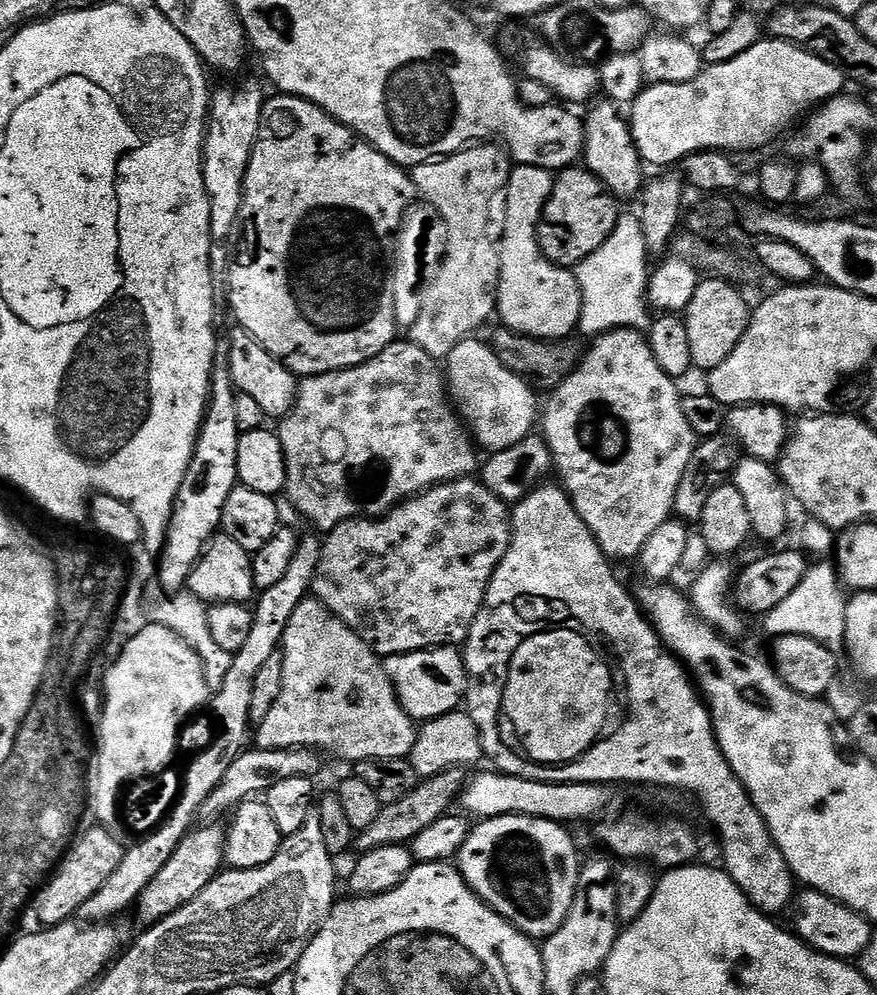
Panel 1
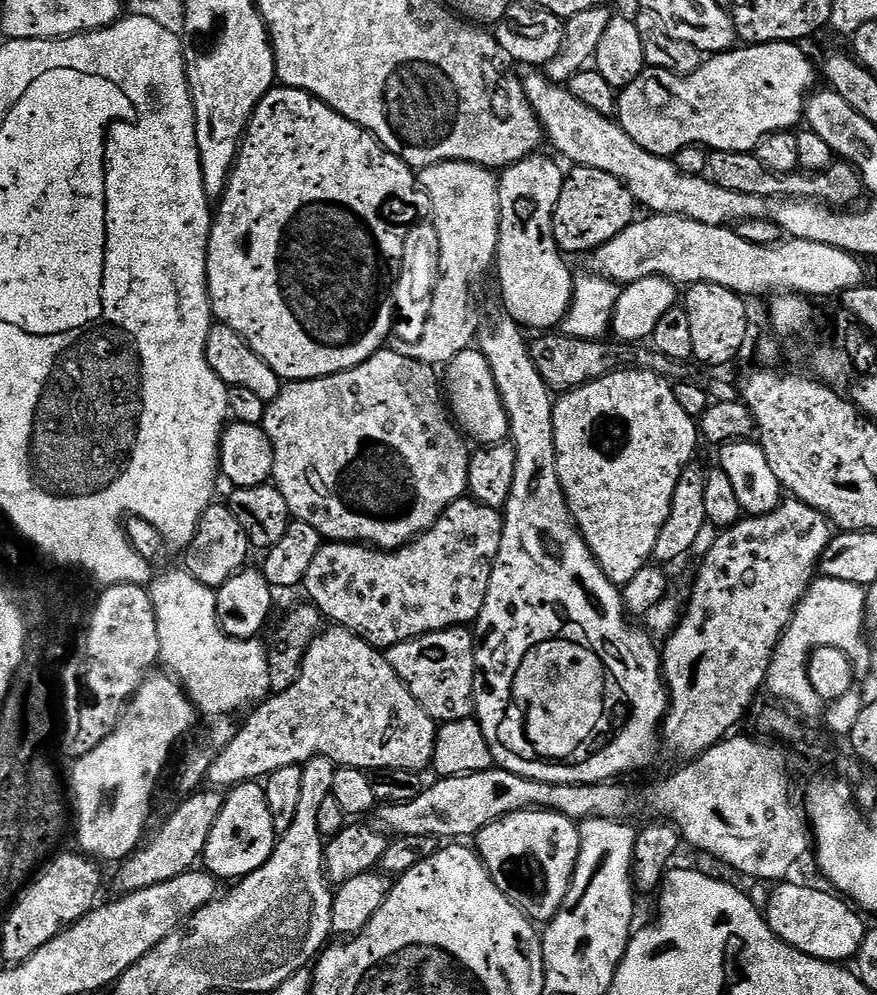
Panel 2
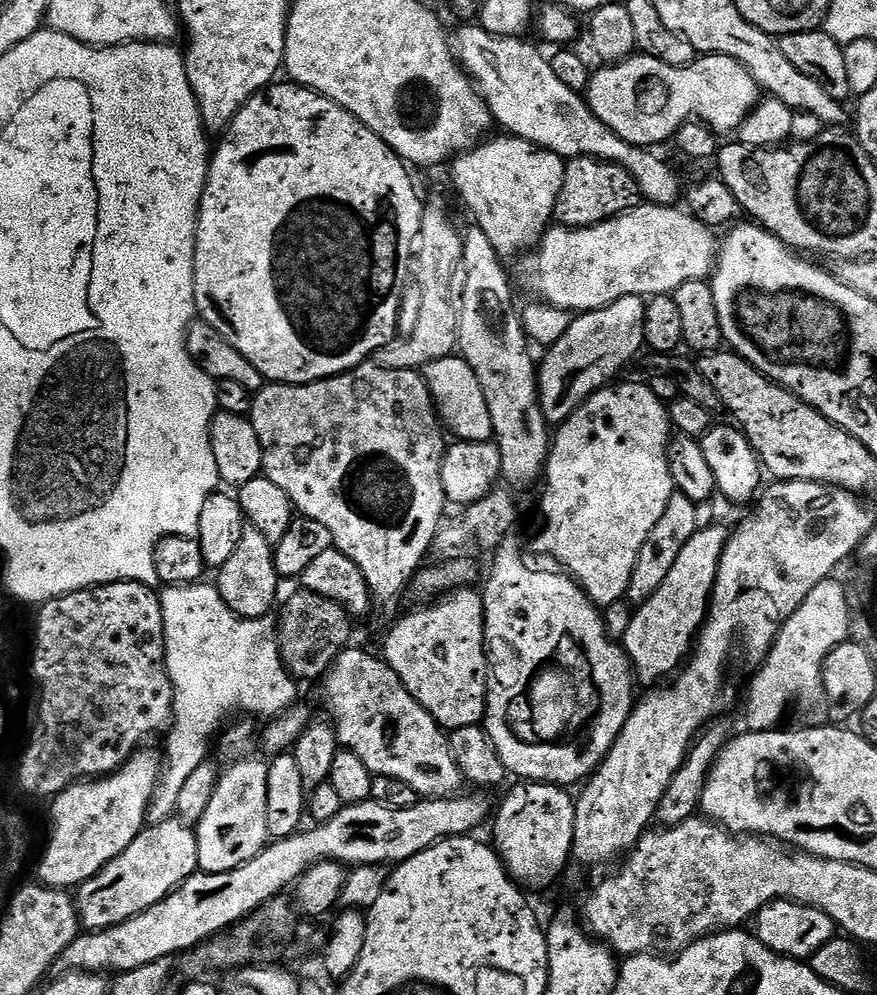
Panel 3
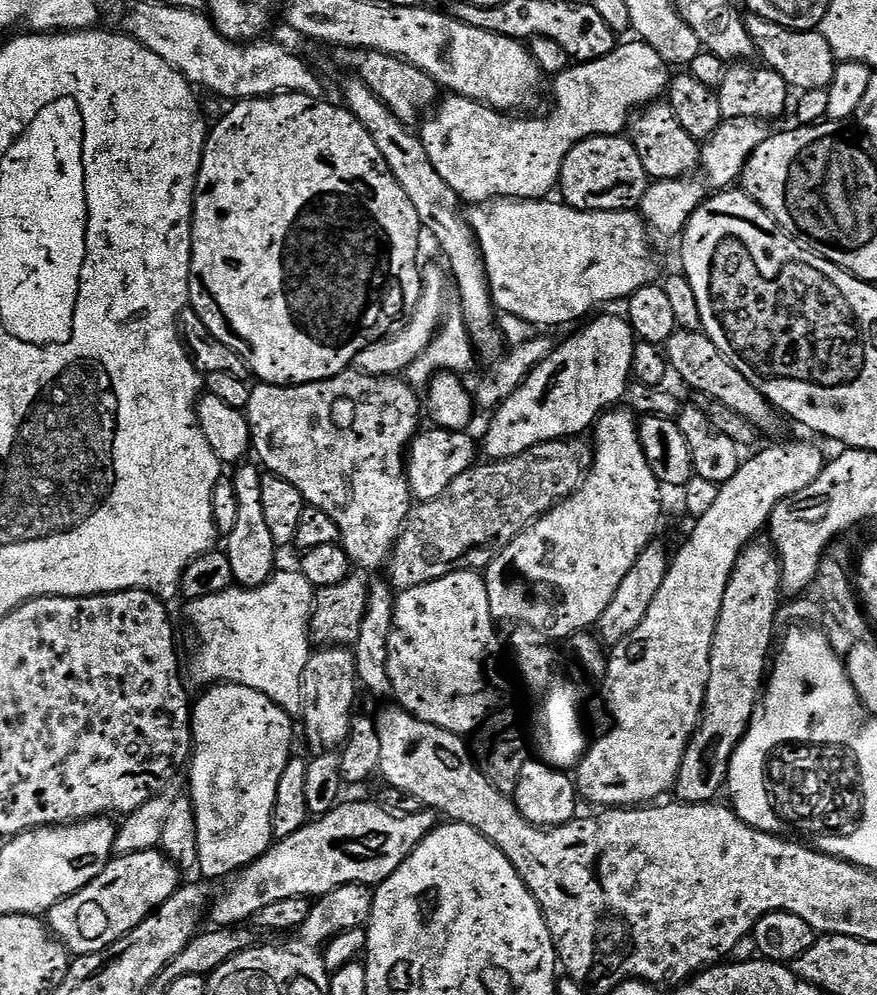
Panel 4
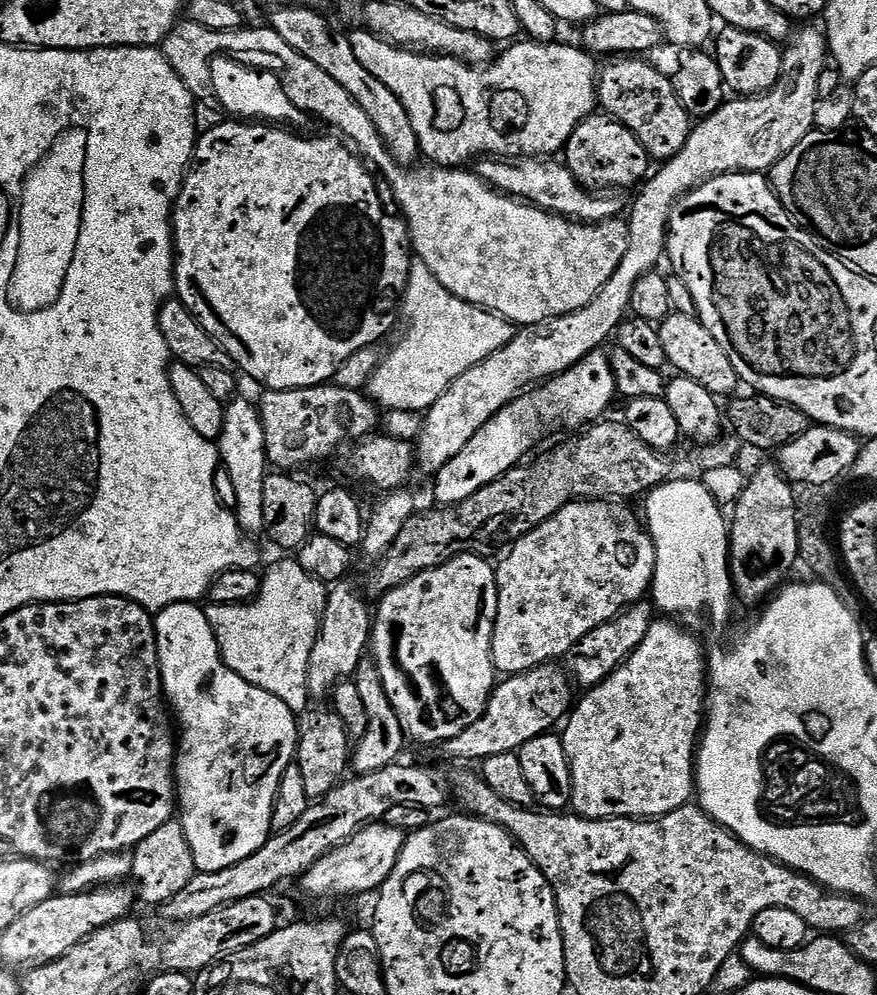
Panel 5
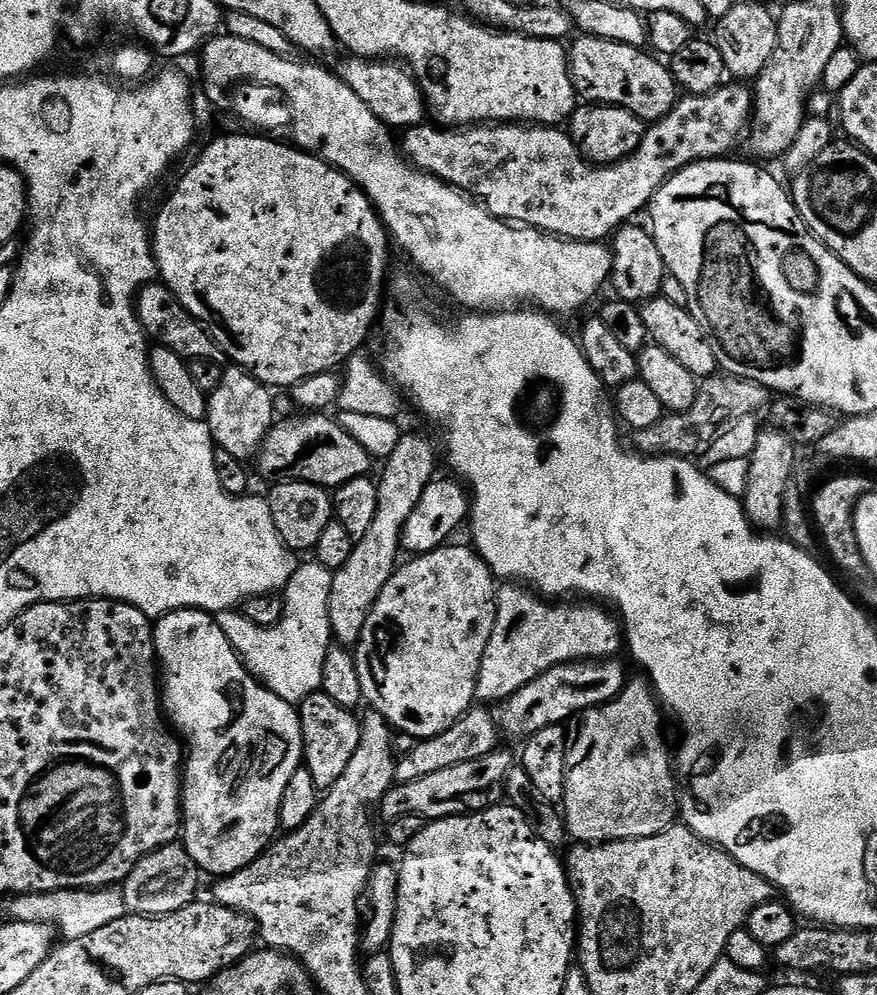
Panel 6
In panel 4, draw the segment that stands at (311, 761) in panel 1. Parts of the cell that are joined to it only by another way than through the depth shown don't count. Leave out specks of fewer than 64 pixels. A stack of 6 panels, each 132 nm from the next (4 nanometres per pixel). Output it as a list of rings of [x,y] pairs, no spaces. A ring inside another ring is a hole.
[[[151,848],[134,854],[116,856],[82,890],[53,906],[46,914],[46,923],[53,936],[73,957],[106,950],[118,938],[130,934],[143,920],[161,908],[181,887],[181,869],[163,851]]]

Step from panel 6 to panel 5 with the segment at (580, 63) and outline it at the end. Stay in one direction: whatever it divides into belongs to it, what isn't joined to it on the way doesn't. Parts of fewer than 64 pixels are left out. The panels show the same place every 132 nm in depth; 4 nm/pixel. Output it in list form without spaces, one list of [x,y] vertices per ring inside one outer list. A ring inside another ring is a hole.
[[[609,59],[605,63],[608,65],[605,68],[603,65],[599,69],[596,95],[603,115],[611,116],[613,120],[626,126],[626,130],[630,130],[634,134],[634,138],[638,138],[638,142],[642,142],[649,158],[656,162],[663,162],[674,158],[674,154],[678,154],[678,150],[682,150],[682,146],[686,146],[686,138],[693,130],[694,120],[693,117],[689,116],[686,106],[682,106],[682,102],[678,102],[678,94],[672,85],[671,75],[667,71],[665,73],[659,72],[654,65],[647,64],[644,60],[647,59]]]

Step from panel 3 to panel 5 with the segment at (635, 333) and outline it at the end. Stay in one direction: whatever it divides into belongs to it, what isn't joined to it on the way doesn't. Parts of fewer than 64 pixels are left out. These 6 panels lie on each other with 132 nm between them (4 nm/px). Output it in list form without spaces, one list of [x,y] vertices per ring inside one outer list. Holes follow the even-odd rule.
[[[603,351],[586,354],[570,370],[553,376],[535,389],[533,396],[521,394],[507,404],[499,414],[490,418],[466,446],[462,446],[459,454],[454,454],[442,470],[434,477],[432,492],[436,495],[435,503],[440,506],[451,506],[464,502],[470,494],[482,490],[482,486],[490,486],[502,474],[517,467],[525,459],[524,455],[535,446],[544,432],[544,420],[561,420],[564,424],[580,424],[588,426],[599,421],[604,411],[617,399],[614,386],[614,374],[610,370],[610,362]]]

